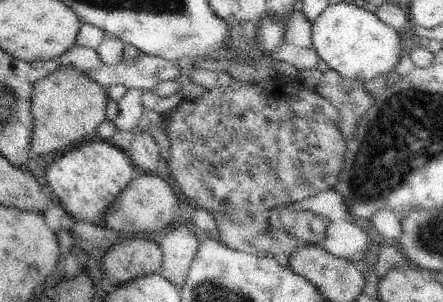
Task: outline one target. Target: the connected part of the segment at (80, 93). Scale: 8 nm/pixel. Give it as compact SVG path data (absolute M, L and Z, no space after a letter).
M60 63L53 72L40 78L33 87L30 111L34 118L30 152L49 154L77 146L97 137L97 126L103 122L108 92L94 78L75 67Z

